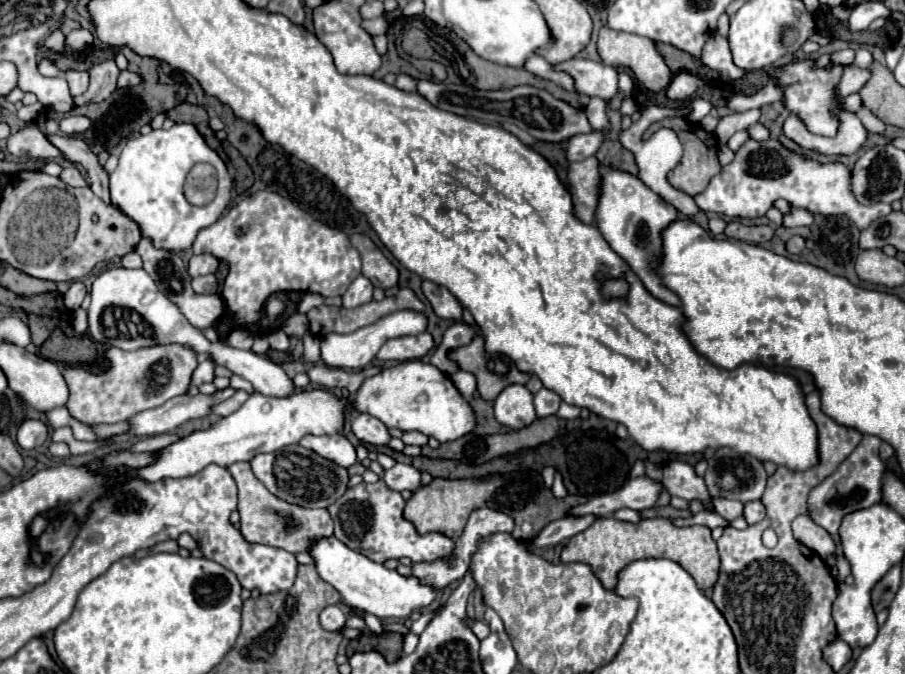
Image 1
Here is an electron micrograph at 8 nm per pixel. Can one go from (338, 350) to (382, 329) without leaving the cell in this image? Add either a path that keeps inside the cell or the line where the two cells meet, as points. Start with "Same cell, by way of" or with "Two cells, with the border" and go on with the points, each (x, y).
Same cell, by way of (363, 333)

